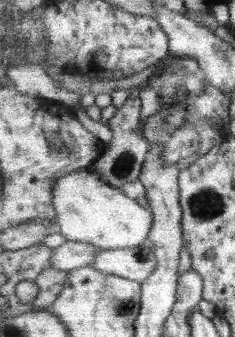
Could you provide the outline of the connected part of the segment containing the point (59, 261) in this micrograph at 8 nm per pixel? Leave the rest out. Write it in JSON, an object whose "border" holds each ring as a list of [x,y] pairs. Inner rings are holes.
{"border":[[[70,240],[64,241],[55,249],[53,266],[69,273],[74,269],[92,266],[100,250],[93,244]]]}

